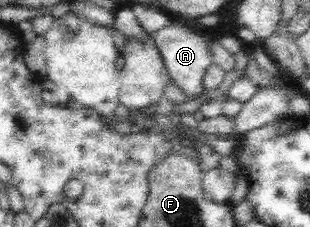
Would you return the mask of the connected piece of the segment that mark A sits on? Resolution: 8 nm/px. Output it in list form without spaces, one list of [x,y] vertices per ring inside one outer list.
[[[175,21],[154,32],[153,41],[163,58],[164,67],[168,69],[168,75],[171,75],[171,82],[188,94],[189,99],[207,92],[206,88],[202,88],[202,80],[209,66],[213,65],[209,45],[209,41],[213,40],[211,32],[205,34],[202,28],[186,26]]]

